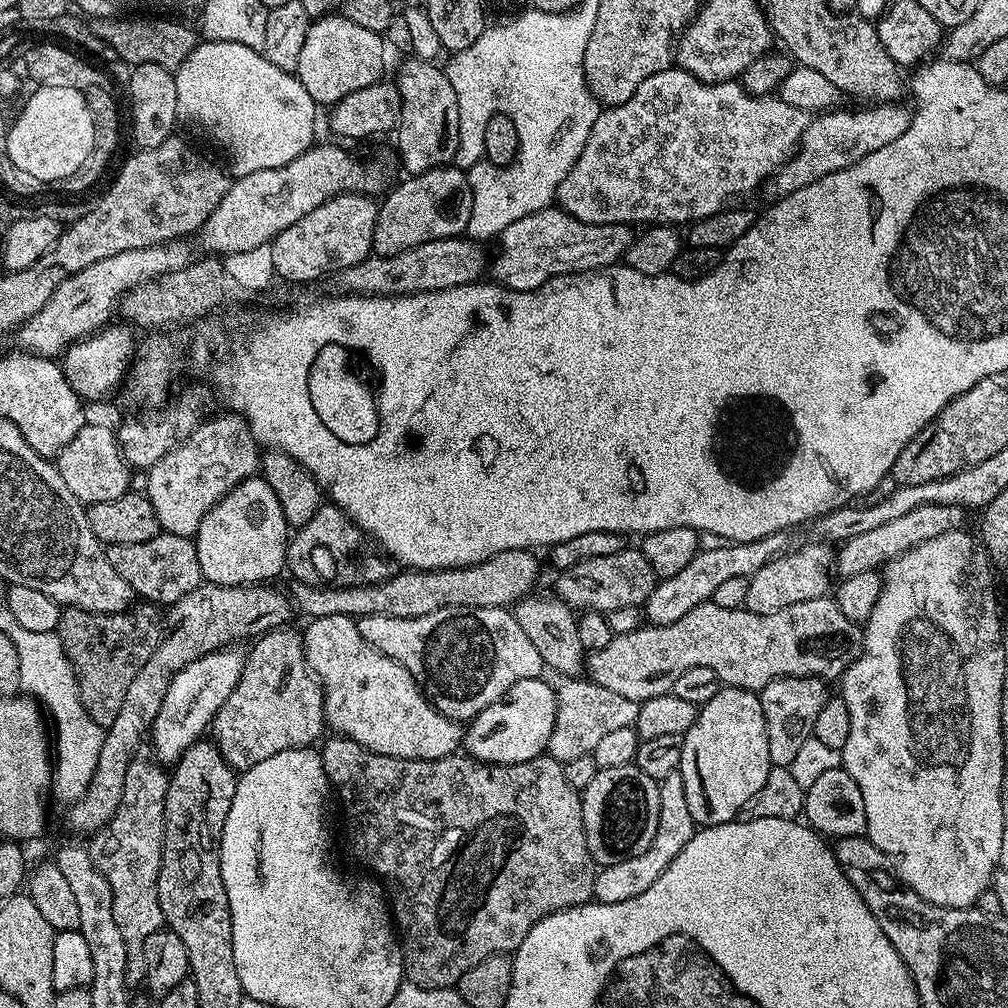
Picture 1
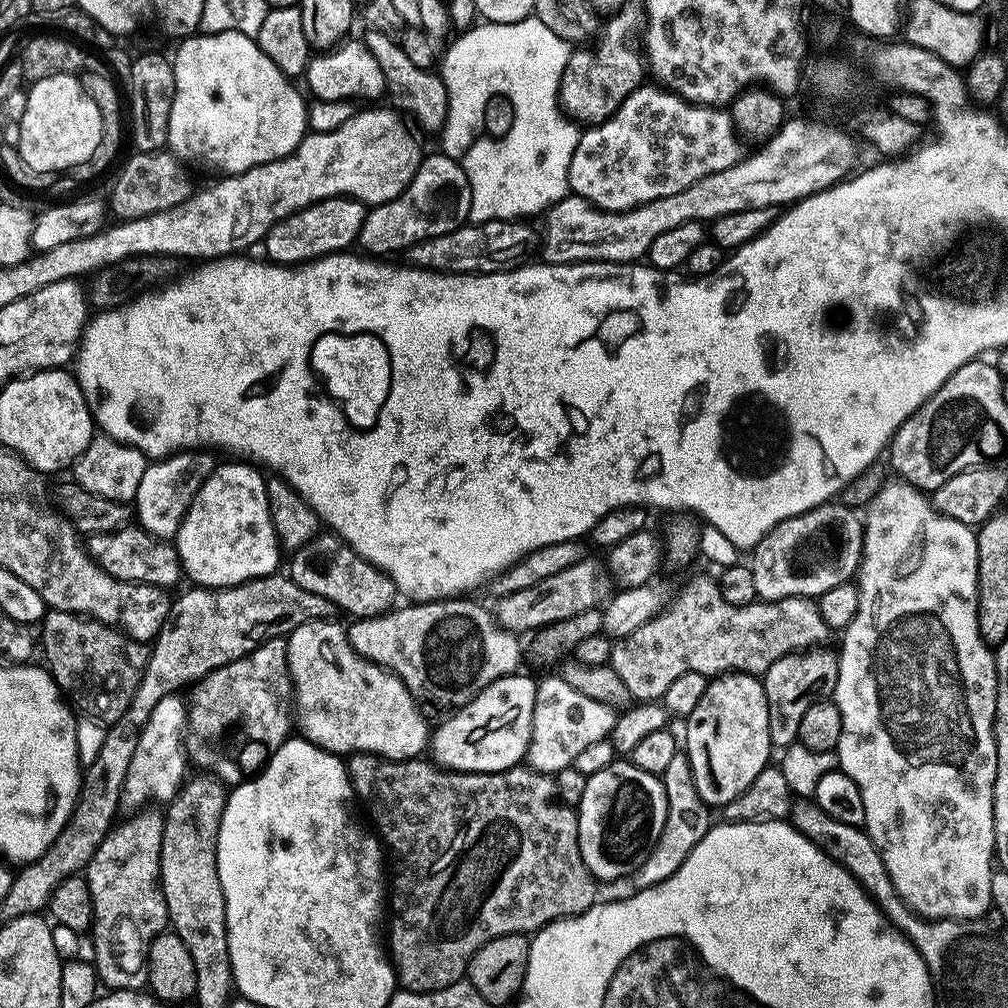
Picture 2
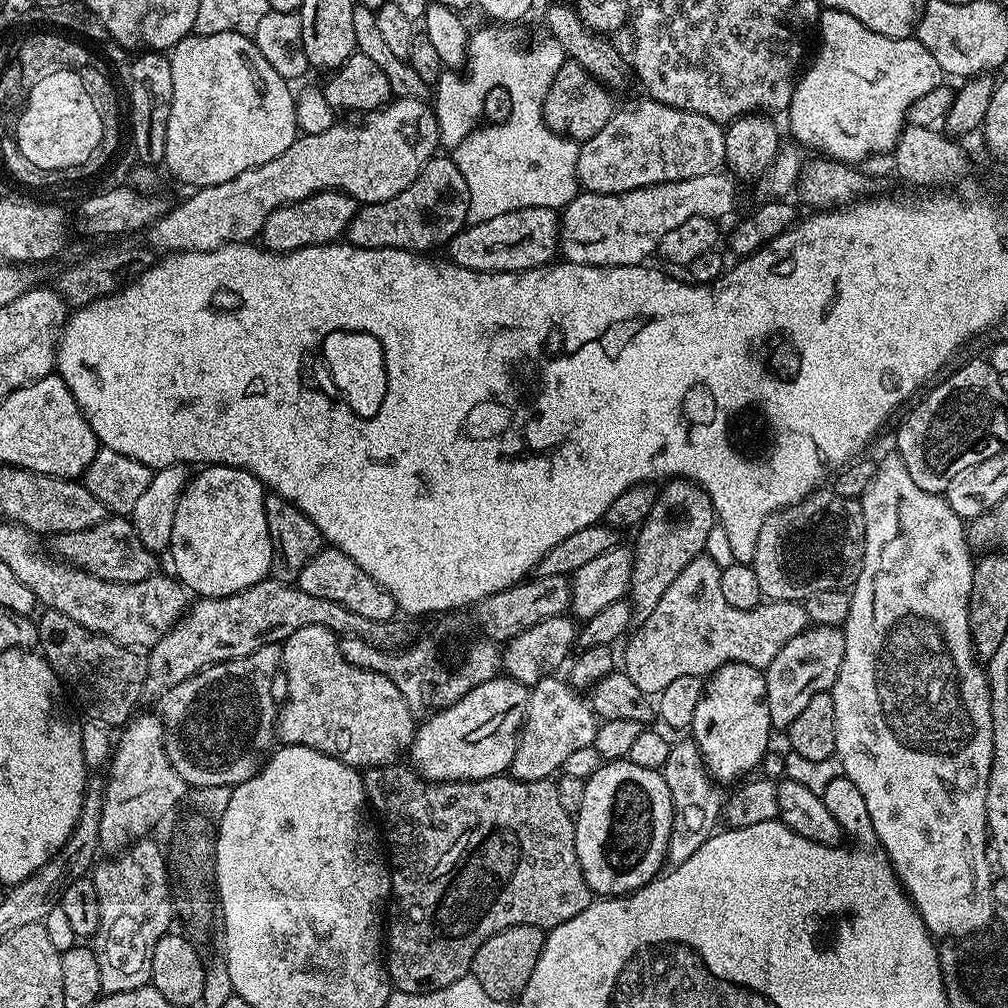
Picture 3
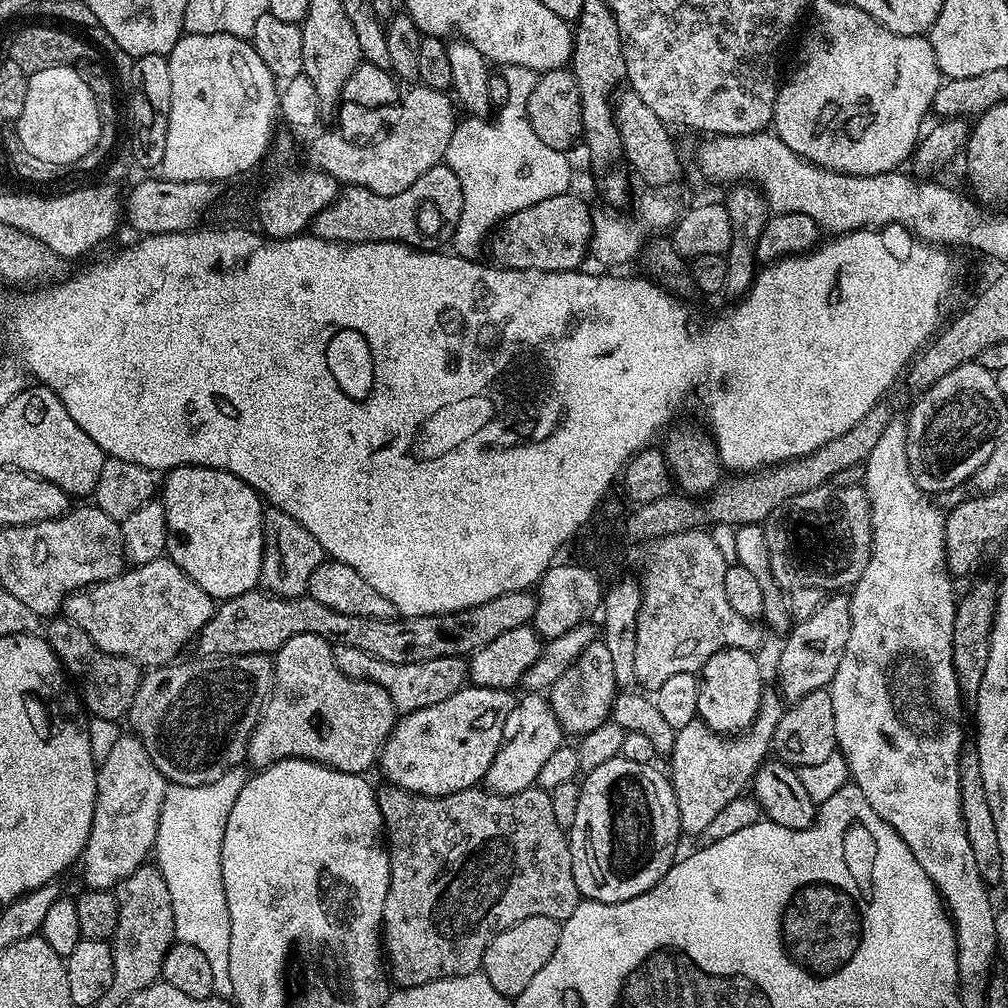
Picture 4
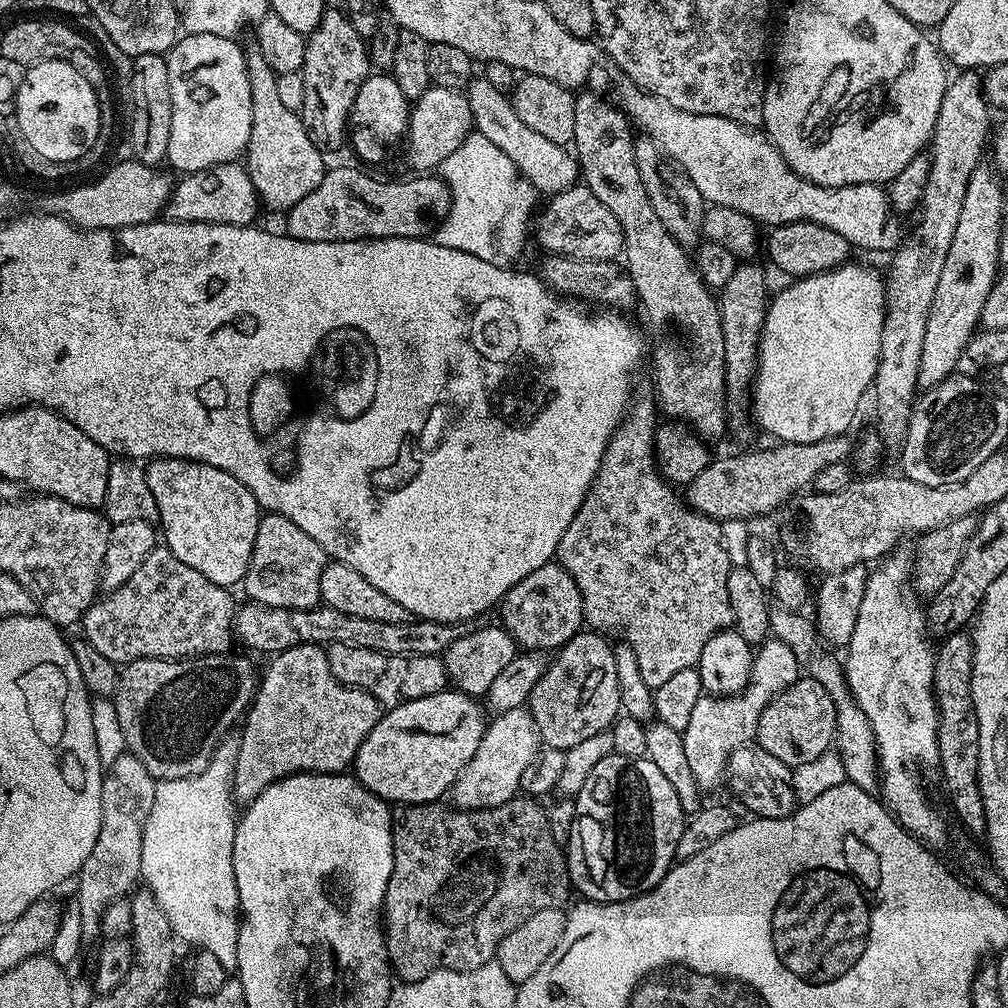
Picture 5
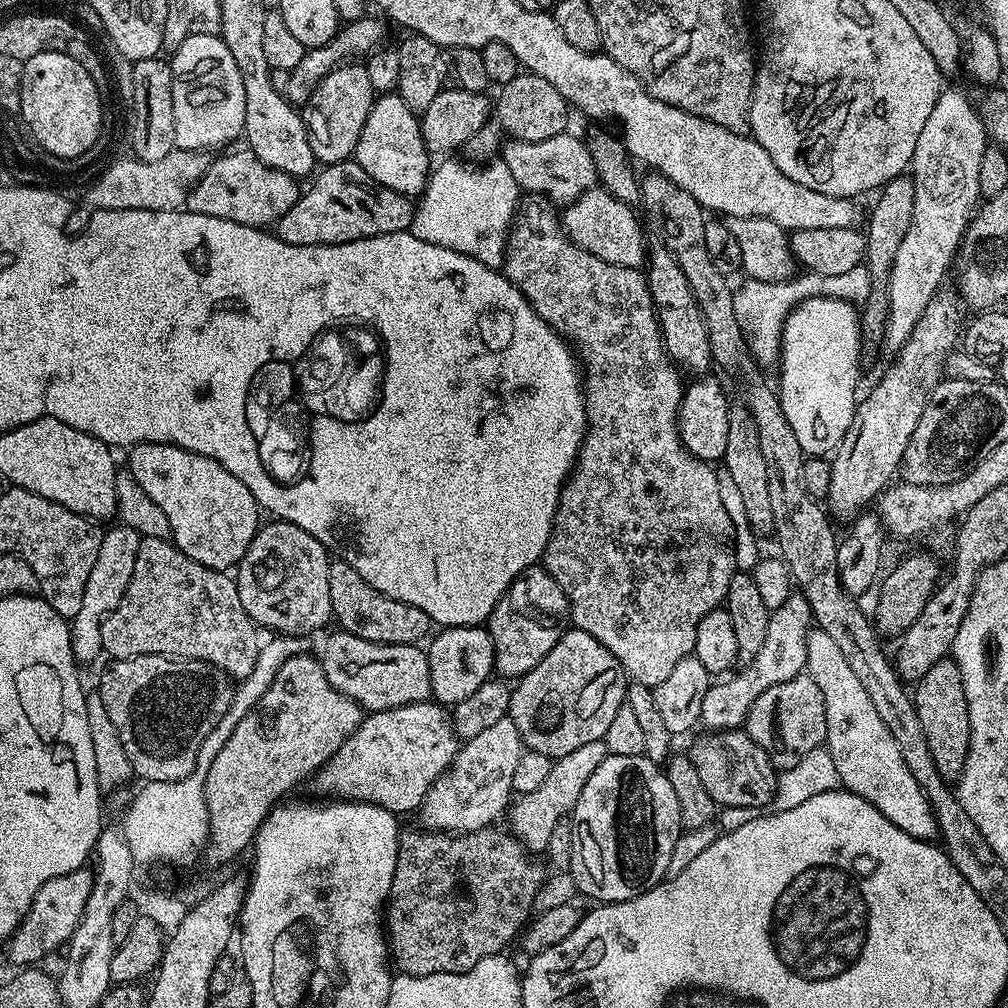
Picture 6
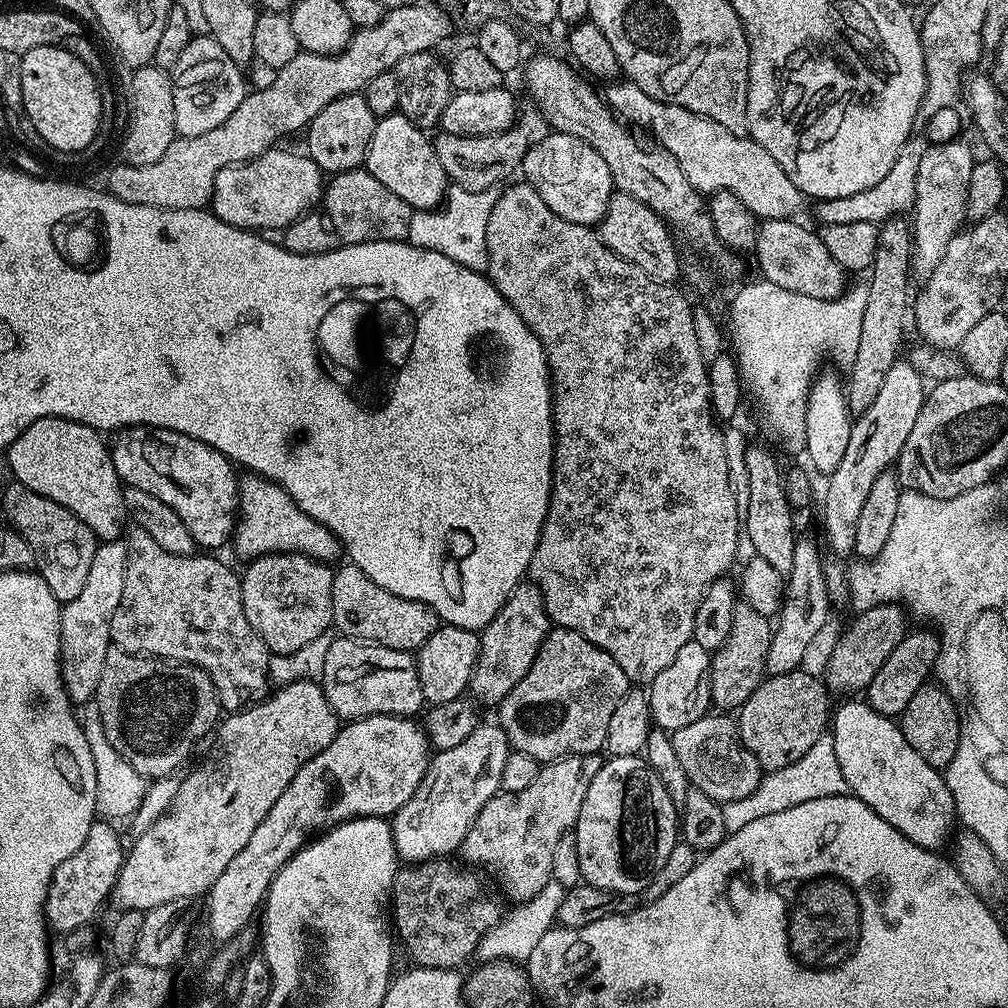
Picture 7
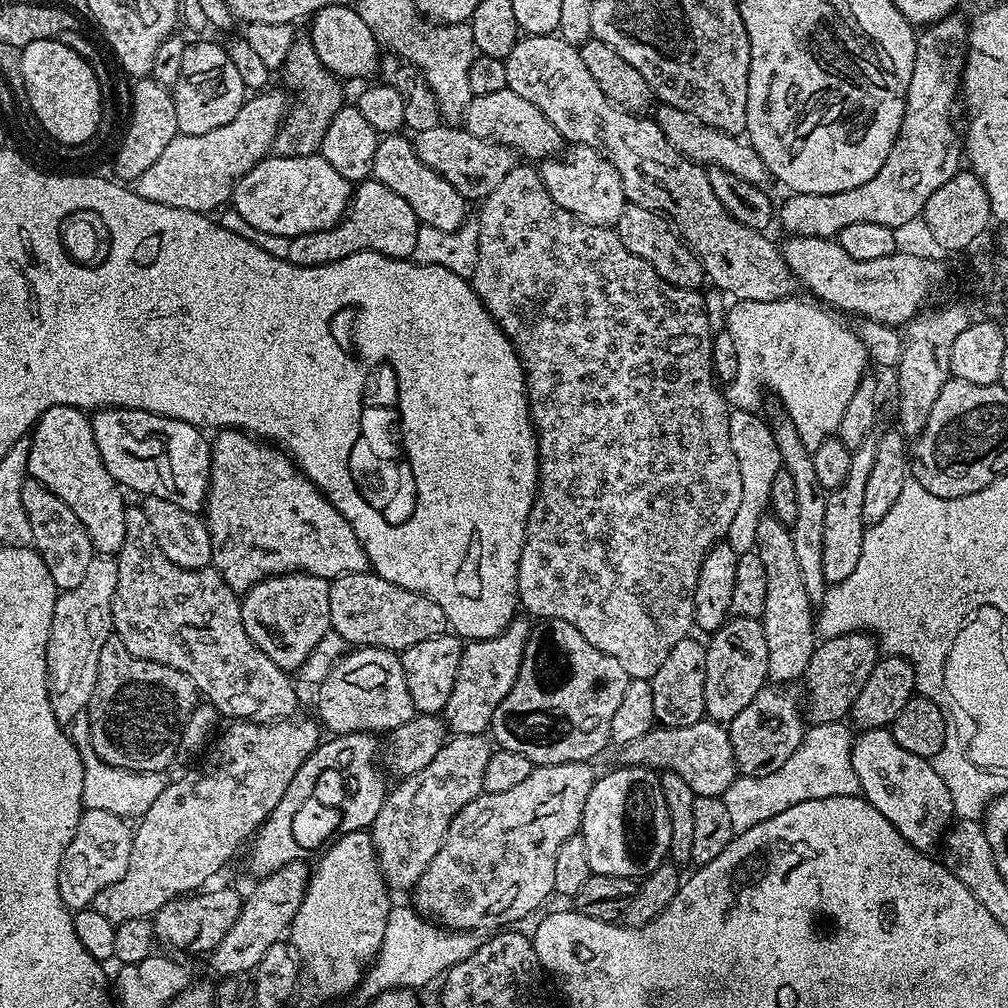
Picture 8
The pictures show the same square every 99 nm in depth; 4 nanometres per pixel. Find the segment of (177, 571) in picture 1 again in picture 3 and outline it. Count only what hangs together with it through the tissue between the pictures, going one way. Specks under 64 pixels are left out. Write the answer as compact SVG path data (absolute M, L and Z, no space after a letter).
M115 514L109 515L107 520L98 522L98 526L90 526L90 530L74 530L62 532L55 537L55 555L61 561L74 565L91 576L97 576L110 582L119 584L133 584L142 582L146 578L157 575L157 553L142 546L142 538L134 530L131 519Z

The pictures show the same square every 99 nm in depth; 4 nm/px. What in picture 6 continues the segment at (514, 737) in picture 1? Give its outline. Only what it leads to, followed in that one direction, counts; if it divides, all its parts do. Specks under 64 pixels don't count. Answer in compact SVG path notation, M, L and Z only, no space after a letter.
M435 702L370 712L342 742L338 754L317 770L314 783L324 798L358 800L397 814L415 813L430 786L451 766L457 747L451 715Z

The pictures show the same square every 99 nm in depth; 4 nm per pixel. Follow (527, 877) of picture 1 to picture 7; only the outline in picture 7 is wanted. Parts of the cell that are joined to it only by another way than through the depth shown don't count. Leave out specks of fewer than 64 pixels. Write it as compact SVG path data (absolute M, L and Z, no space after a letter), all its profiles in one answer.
M452 858L421 860L419 864L408 864L397 871L392 883L390 916L394 921L395 935L398 940L400 935L405 950L412 955L413 965L421 968L459 969L460 964L473 959L475 947L478 946L482 936L499 923L502 917L500 904L494 897L488 896L487 890L484 889L484 880L476 872L479 871L463 863L455 864Z

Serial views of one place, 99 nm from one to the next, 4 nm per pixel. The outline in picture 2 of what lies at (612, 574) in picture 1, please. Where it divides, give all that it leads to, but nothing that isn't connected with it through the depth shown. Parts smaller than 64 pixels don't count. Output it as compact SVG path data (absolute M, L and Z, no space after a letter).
M585 558L574 566L566 566L566 570L529 586L527 590L518 590L514 594L501 596L495 601L494 615L504 628L517 634L535 633L549 624L557 624L563 620L574 618L574 614L582 614L591 608L600 608L609 599L613 591L613 577L603 563Z

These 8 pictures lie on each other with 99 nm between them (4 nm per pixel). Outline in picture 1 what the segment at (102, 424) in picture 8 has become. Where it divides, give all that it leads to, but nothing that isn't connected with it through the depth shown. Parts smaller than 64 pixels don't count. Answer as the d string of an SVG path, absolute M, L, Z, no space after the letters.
M257 474L244 480L202 518L194 537L201 577L209 584L263 584L285 571L290 529L278 506L278 494Z

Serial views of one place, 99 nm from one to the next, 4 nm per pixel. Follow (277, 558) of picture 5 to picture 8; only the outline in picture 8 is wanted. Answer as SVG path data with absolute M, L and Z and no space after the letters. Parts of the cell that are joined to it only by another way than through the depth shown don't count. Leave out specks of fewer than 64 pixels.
M287 572L281 576L268 576L258 582L251 590L243 593L240 601L242 626L246 626L246 634L250 634L250 642L262 650L278 667L285 670L298 670L302 662L318 646L322 634L331 629L330 622L330 583L320 576L306 574L305 572Z

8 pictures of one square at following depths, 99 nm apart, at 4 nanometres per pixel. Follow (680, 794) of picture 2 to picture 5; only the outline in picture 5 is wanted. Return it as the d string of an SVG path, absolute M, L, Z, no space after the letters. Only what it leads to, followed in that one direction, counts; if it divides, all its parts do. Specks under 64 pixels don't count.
M769 638L755 649L752 657L752 669L746 686L740 691L739 696L710 696L702 694L698 703L690 713L690 723L683 730L684 745L686 746L686 759L694 773L694 782L702 790L716 788L726 780L728 760L734 750L751 745L756 739L758 720L762 718L762 710L778 694L796 680L801 679L802 666L786 646L786 642Z

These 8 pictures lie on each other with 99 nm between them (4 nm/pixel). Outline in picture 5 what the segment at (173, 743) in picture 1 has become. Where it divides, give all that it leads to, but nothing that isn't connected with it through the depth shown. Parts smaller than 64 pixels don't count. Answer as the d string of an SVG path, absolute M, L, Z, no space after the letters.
M131 754L119 756L107 765L102 786L102 830L98 842L94 842L94 850L90 850L90 858L86 858L74 880L74 898L82 912L85 941L91 942L100 936L102 910L106 910L110 902L125 899L141 879L143 828L154 804L156 784L150 770Z

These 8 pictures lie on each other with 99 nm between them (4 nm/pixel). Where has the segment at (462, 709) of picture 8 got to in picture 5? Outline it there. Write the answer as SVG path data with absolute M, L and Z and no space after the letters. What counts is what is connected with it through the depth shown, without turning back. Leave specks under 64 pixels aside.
M558 562L538 566L515 584L499 605L502 626L515 638L521 649L530 652L551 653L559 650L570 637L581 631L584 624L582 594L570 574Z

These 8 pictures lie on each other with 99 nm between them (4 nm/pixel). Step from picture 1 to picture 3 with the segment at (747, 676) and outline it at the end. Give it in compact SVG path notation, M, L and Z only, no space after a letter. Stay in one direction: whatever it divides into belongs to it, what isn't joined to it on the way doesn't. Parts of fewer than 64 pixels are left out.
M696 556L682 574L670 582L654 614L642 621L636 633L633 631L627 637L622 671L628 675L630 682L634 682L634 686L638 686L638 690L655 697L678 678L704 678L717 672L722 665L734 662L767 669L768 664L774 662L778 650L809 627L808 615L800 602L787 605L788 628L772 628L771 603L761 602L757 608L750 610L730 606L722 595L720 569L709 556Z

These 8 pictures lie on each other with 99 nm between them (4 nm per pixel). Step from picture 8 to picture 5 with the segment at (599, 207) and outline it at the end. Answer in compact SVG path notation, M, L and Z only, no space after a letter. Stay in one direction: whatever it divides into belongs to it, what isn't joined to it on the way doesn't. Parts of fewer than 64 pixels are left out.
M473 78L468 83L466 95L475 131L490 138L490 142L494 142L494 146L498 146L498 150L502 150L502 154L506 154L506 158L510 158L510 162L514 162L520 173L536 187L537 193L564 192L581 179L582 173L575 155L565 145L550 142L542 138L542 134L530 130L530 126L526 126L526 122L522 122L513 110L511 99L505 93L494 90L490 82Z

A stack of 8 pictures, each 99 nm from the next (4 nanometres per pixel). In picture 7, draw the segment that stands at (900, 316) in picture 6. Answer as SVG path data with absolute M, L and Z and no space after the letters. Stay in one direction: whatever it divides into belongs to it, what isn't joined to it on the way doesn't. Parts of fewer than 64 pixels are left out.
M948 138L940 145L929 146L922 154L922 162L918 162L918 178L916 179L916 202L910 212L912 225L912 263L921 274L927 274L938 266L942 254L946 254L946 246L950 246L950 238L961 231L966 220L968 207L968 187L974 157L960 138Z

